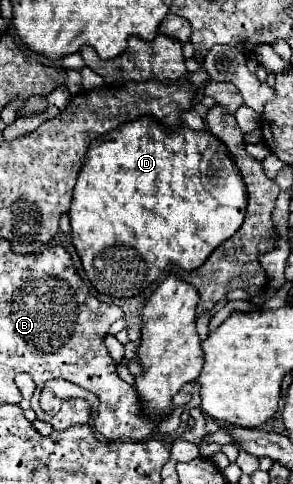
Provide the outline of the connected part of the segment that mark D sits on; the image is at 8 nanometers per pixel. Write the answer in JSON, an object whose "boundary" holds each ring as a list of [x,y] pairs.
{"boundary":[[[151,118],[127,122],[91,142],[73,192],[69,220],[71,242],[91,286],[99,294],[113,298],[137,296],[149,288],[167,266],[191,272],[199,268],[221,242],[239,230],[245,218],[245,206],[223,206],[223,202],[215,202],[215,198],[203,190],[199,158],[203,158],[207,142],[211,142],[211,134],[207,130],[195,132],[181,126],[177,132],[167,132]]]}

